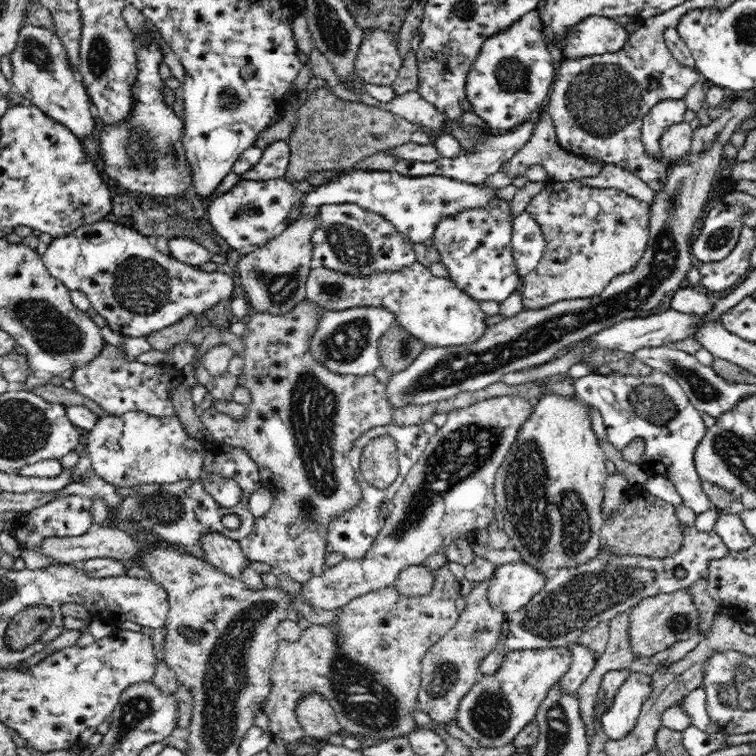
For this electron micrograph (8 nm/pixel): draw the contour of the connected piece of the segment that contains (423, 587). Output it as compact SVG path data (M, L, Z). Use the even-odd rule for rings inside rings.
M413 565L400 572L394 588L403 596L425 596L433 590L434 572L424 565Z

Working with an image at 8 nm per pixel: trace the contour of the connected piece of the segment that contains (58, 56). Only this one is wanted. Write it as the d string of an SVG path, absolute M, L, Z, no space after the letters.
M24 25L18 36L16 48L9 54L13 69L13 90L24 97L25 101L36 106L44 115L63 124L77 137L90 136L96 128L96 119L92 114L92 100L84 82L74 78L68 52L60 38L50 29Z

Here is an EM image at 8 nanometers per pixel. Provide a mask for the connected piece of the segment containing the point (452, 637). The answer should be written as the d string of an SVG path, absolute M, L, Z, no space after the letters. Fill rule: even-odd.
M486 579L472 590L467 598L465 609L459 613L456 624L422 658L417 708L426 712L440 725L455 718L461 698L480 676L480 662L494 651L501 637L505 614L490 605L488 597L490 584L491 580Z

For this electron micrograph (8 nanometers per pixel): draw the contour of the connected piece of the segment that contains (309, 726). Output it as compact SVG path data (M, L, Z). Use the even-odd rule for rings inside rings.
M309 692L302 696L295 713L307 736L313 736L317 742L334 733L342 733L335 710L320 693Z

